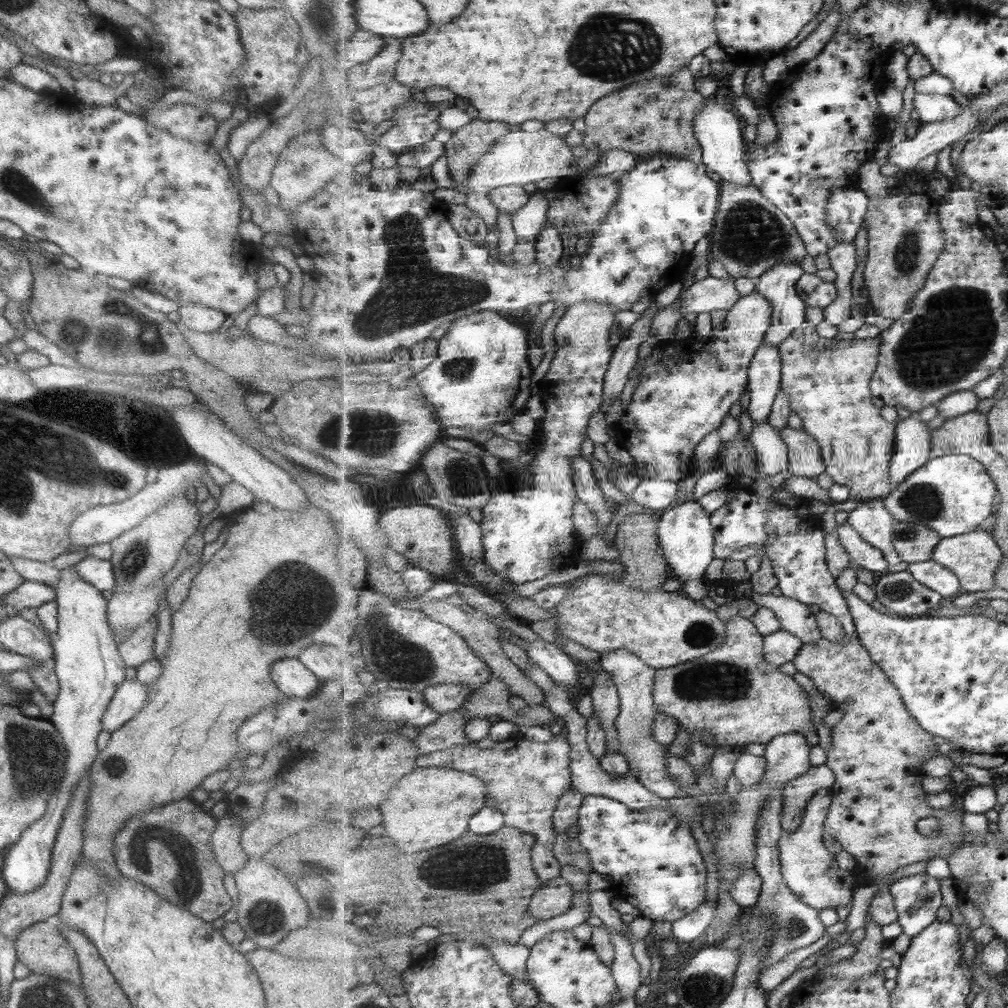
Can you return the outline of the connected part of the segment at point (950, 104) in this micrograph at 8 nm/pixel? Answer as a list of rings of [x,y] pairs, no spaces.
[[[915,94],[913,105],[925,123],[953,120],[962,111],[961,104],[951,95]]]

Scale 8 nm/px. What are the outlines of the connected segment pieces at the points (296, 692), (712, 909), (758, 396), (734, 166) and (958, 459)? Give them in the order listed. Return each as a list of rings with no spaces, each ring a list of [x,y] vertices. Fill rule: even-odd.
[[[297,658],[277,660],[270,668],[270,675],[277,689],[288,698],[308,699],[327,689]]]
[[[708,900],[695,911],[672,923],[671,937],[679,943],[693,942],[695,938],[703,936],[716,917],[718,900]]]
[[[769,343],[762,345],[755,358],[750,362],[748,386],[751,396],[749,411],[754,422],[760,425],[768,421],[771,406],[777,398],[777,392],[782,388],[782,357],[778,347],[773,347],[773,344]]]
[[[713,95],[706,97],[706,103],[694,116],[695,136],[702,145],[703,163],[709,171],[716,172],[721,176],[721,181],[736,184],[748,185],[752,183],[750,165],[748,164],[747,146],[743,137],[745,122],[741,116],[731,112],[727,104],[720,96]]]
[[[950,454],[947,456],[932,457],[929,463],[908,476],[905,483],[899,488],[893,489],[889,496],[882,501],[885,508],[898,522],[910,522],[913,524],[926,524],[936,530],[942,538],[949,538],[967,534],[984,526],[997,509],[999,499],[998,486],[988,470],[974,457],[969,455]]]

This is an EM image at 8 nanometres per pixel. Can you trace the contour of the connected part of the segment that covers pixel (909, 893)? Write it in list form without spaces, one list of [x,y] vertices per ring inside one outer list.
[[[925,874],[901,877],[890,887],[904,933],[916,937],[936,918],[943,904],[938,878]]]

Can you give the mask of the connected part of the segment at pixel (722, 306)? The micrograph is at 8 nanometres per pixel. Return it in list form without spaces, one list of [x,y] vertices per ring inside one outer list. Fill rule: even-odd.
[[[709,276],[703,281],[697,281],[679,297],[682,300],[682,313],[685,316],[688,312],[701,314],[714,310],[731,310],[742,297],[735,280],[735,277],[721,280]]]

